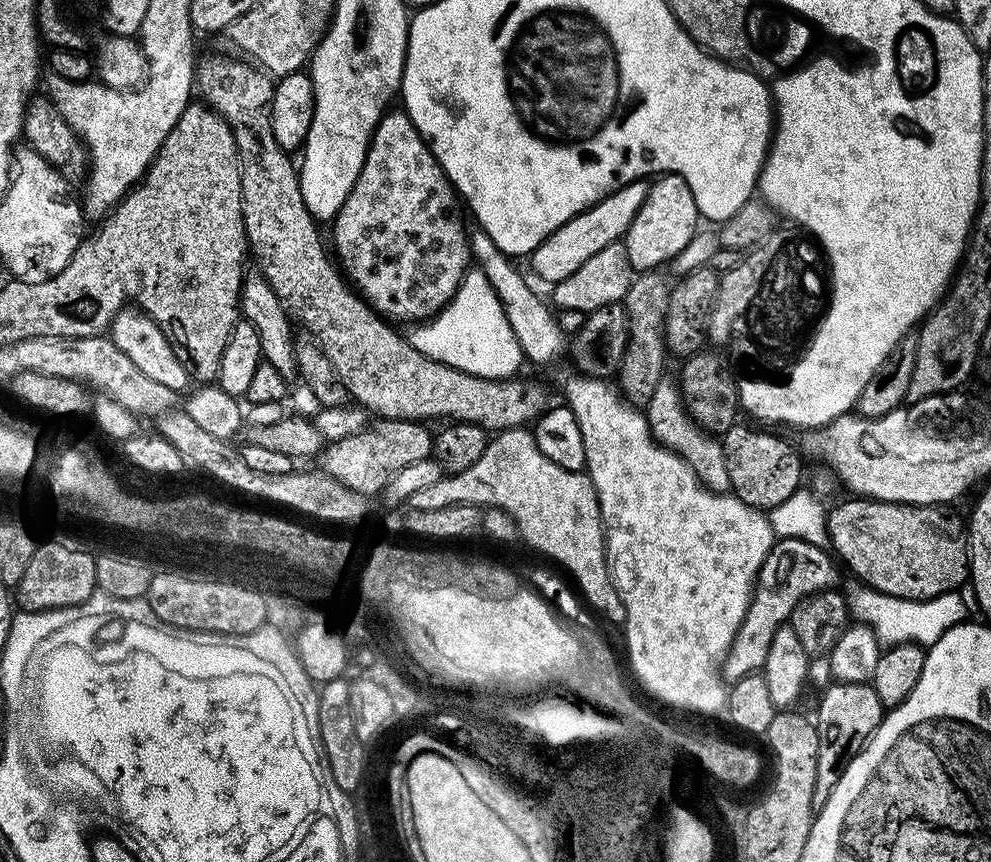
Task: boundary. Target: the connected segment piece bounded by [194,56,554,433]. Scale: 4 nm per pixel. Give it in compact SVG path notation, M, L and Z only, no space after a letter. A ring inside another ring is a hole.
M208 56L201 64L199 61L194 72L194 84L198 89L199 99L213 108L232 127L236 139L236 149L240 155L242 210L248 247L254 260L256 256L255 267L260 275L266 278L266 282L270 282L274 294L278 294L278 298L288 309L289 317L299 327L301 324L303 331L319 344L326 358L330 360L330 366L334 366L336 376L344 383L349 397L361 408L371 413L378 412L377 415L386 420L428 422L431 421L431 416L449 416L449 421L468 421L493 433L502 432L506 428L531 425L537 418L546 415L554 407L552 392L546 385L539 384L536 380L520 380L521 378L487 380L481 376L466 374L449 364L431 360L412 345L411 339L404 337L403 340L385 317L349 287L337 265L330 259L329 251L327 254L320 242L317 221L306 210L297 165L293 157L284 152L282 146L278 146L274 129L270 127L273 77L247 59L236 59L240 60L231 60L228 56Z

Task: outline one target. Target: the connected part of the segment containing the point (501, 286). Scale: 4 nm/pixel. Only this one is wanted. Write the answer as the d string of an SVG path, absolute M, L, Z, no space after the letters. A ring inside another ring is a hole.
M473 231L470 243L479 271L486 274L490 286L496 291L502 302L506 318L520 343L521 353L527 359L529 356L536 364L548 364L551 360L558 359L563 352L566 352L566 340L564 344L564 332L560 329L559 322L552 317L551 310L532 293L532 288L524 281L523 274L512 265L515 263L505 252L498 250L498 246L494 246L494 242L485 232Z

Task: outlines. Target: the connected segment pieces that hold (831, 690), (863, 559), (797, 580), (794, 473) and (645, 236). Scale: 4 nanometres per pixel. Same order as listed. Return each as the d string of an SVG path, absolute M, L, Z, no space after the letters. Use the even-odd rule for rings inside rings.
M854 682L829 683L824 697L820 700L820 709L814 715L817 730L816 750L816 785L814 786L813 813L818 813L826 806L838 778L846 766L864 747L869 736L884 721L886 707L880 700L871 683L855 684Z
M848 498L852 500L844 500L836 509L827 513L828 518L828 538L827 543L832 544L836 550L835 555L839 561L848 566L849 570L860 579L867 587L873 588L876 592L881 592L887 596L894 598L902 598L903 600L933 600L947 592L954 592L964 587L970 580L970 549L968 546L968 533L966 531L965 521L960 521L960 516L948 506L937 506L934 504L895 504L894 502L886 502L885 500L874 500L871 498Z
M780 538L773 543L760 567L760 575L756 577L752 601L734 638L732 651L723 662L722 675L725 681L735 682L751 672L760 672L766 662L766 654L770 654L770 642L774 642L774 634L778 634L778 630L791 621L794 606L815 592L831 589L835 585L832 583L840 576L836 569L837 561L820 548L823 547L819 543L807 540Z
M737 422L729 432L723 433L722 443L726 454L726 470L730 470L731 491L752 508L771 510L782 506L790 494L801 488L800 475L804 472L800 465L801 453L798 448L796 453L790 441L772 432L759 432L756 428L747 428L744 422Z
M664 174L653 179L646 202L642 202L642 210L638 210L622 241L631 267L641 273L667 265L679 252L686 250L690 238L694 238L698 231L696 223L701 223L701 220L694 194L682 177Z

